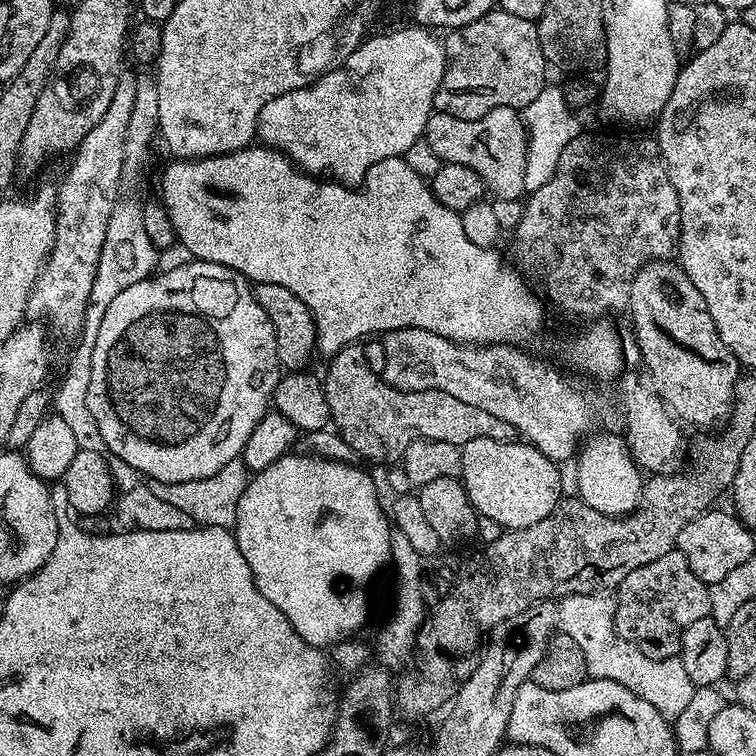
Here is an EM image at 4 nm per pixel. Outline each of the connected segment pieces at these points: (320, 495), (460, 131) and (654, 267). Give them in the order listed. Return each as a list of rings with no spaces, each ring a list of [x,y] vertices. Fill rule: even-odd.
[[[289,454],[278,458],[270,466],[263,468],[261,472],[255,473],[249,479],[246,490],[242,494],[242,502],[238,502],[238,518],[234,535],[238,542],[238,550],[242,550],[242,558],[246,558],[246,566],[250,566],[250,574],[258,586],[258,590],[294,626],[294,630],[307,644],[313,644],[315,648],[321,650],[331,649],[333,646],[344,643],[345,640],[355,637],[356,631],[364,624],[364,619],[368,616],[368,588],[367,584],[371,582],[372,575],[380,567],[389,563],[392,555],[392,534],[389,517],[386,515],[386,508],[380,505],[380,496],[376,493],[376,484],[360,468],[355,468],[352,464],[343,464],[340,460],[319,460],[316,456],[296,456]]]
[[[495,108],[477,120],[463,120],[433,111],[424,127],[423,139],[426,144],[428,140],[428,148],[437,156],[437,161],[470,166],[470,170],[482,178],[485,189],[498,199],[519,201],[525,195],[528,132],[517,109]]]
[[[650,260],[640,268],[630,286],[627,311],[632,312],[630,326],[650,324],[652,320],[658,332],[662,332],[666,338],[672,338],[672,344],[676,344],[682,352],[688,352],[692,358],[706,364],[708,368],[710,364],[718,364],[724,368],[740,366],[726,342],[718,338],[714,318],[710,318],[710,310],[706,310],[706,298],[698,294],[698,286],[694,286],[684,269],[675,263]]]

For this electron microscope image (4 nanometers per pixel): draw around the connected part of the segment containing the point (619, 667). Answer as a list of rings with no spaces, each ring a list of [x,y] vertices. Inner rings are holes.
[[[573,591],[571,594],[561,595],[558,603],[560,605],[556,608],[556,620],[554,616],[555,627],[563,635],[578,642],[578,650],[582,650],[582,658],[586,658],[589,677],[626,686],[626,690],[638,694],[638,698],[643,698],[645,702],[650,702],[650,706],[654,706],[654,710],[658,710],[664,720],[676,721],[678,714],[682,714],[682,709],[690,703],[690,698],[694,698],[697,689],[686,675],[680,659],[675,656],[665,660],[646,658],[646,654],[638,650],[638,646],[630,646],[630,642],[619,636],[614,626],[615,599],[603,591],[586,594]]]

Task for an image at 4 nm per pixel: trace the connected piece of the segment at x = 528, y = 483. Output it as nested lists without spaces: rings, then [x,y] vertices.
[[[474,438],[474,442],[466,442],[460,448],[462,466],[459,479],[464,485],[469,502],[472,503],[477,513],[486,521],[493,520],[504,530],[534,526],[534,522],[542,522],[546,514],[556,509],[562,499],[560,493],[560,472],[557,461],[546,458],[542,450],[534,445],[515,440],[495,440],[494,438]]]

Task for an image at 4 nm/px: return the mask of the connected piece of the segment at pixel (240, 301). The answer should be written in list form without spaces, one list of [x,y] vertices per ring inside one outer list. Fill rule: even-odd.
[[[195,258],[187,262],[140,281],[140,288],[132,286],[132,292],[172,292],[172,296],[164,296],[164,308],[156,316],[140,320],[124,336],[124,344],[116,348],[116,356],[112,356],[112,396],[116,396],[120,416],[136,432],[144,432],[144,436],[152,436],[152,440],[164,444],[164,448],[152,448],[152,452],[136,452],[136,470],[145,472],[147,479],[156,484],[210,478],[226,462],[237,459],[250,434],[254,434],[254,426],[269,411],[273,389],[282,375],[274,326],[266,310],[258,306],[249,280],[221,264]]]

